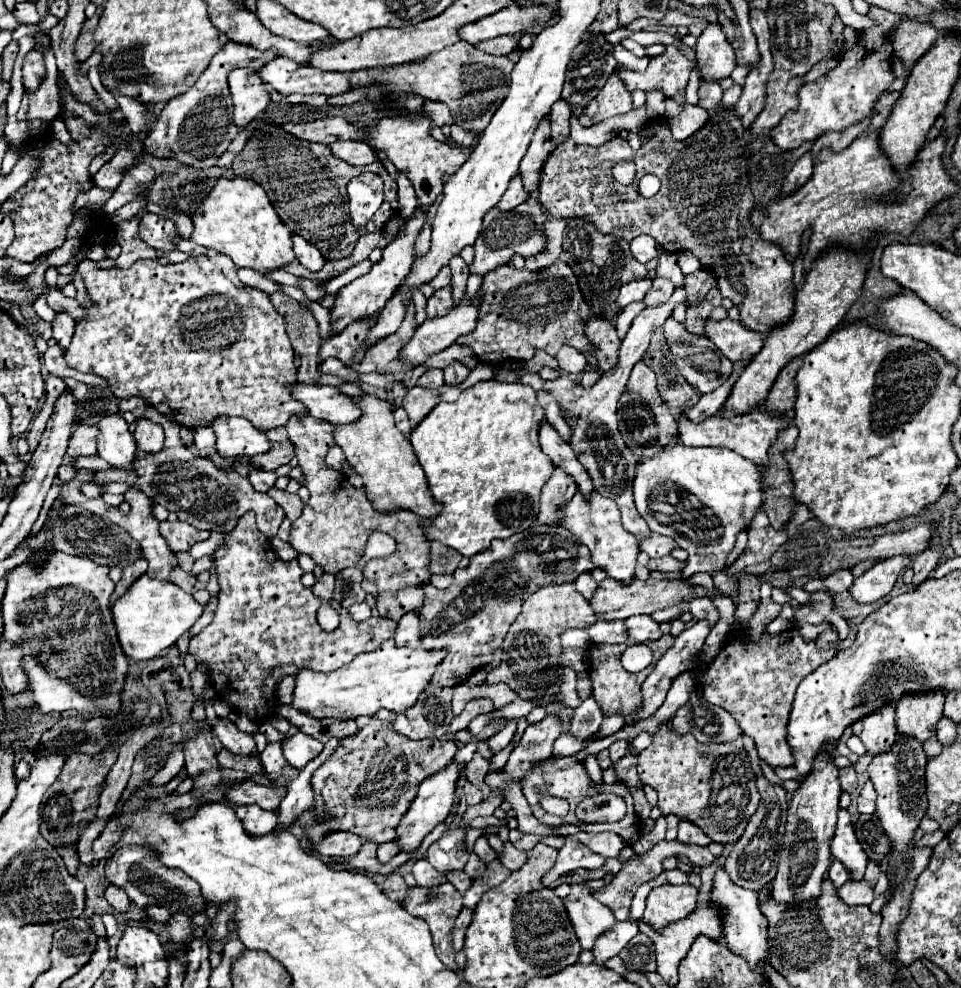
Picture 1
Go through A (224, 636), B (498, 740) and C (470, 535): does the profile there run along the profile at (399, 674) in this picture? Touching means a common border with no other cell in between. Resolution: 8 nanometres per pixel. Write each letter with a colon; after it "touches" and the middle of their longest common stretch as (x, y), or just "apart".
A: touches (346, 663)
B: apart
C: apart

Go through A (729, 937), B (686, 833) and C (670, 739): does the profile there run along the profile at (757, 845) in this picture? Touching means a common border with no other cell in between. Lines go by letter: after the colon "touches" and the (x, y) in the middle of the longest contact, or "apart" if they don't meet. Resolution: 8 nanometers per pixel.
A: touches (737, 883)
B: apart
C: touches (753, 812)

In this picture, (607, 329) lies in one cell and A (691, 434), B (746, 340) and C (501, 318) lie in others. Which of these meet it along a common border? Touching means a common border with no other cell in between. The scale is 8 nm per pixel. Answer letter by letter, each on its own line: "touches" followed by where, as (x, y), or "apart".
A: apart
B: apart
C: touches (585, 334)

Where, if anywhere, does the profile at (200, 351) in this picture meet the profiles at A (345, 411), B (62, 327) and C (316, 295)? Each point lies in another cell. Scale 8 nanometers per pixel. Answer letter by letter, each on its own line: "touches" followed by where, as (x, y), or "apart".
A: touches (296, 399)
B: touches (72, 337)
C: apart

